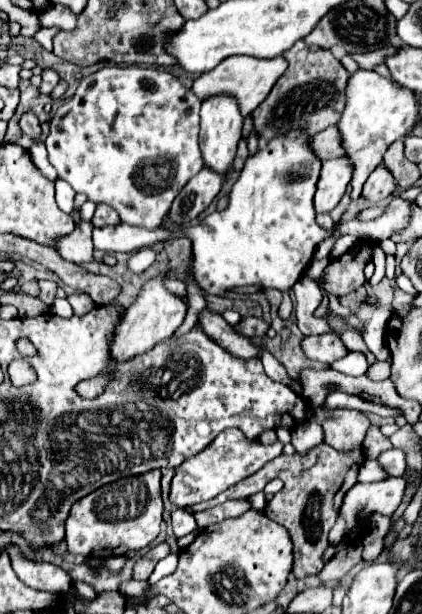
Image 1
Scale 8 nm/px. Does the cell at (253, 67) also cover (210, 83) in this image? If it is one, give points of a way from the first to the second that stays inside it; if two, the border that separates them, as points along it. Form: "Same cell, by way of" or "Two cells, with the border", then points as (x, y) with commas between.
Same cell, by way of (232, 83)

